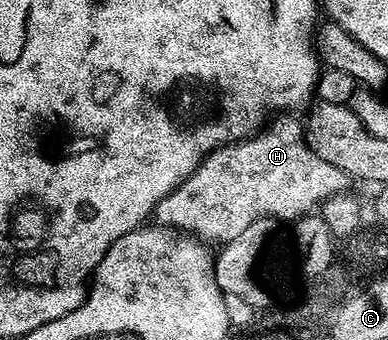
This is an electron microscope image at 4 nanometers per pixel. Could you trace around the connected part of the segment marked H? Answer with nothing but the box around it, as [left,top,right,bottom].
[155,115,346,246]

